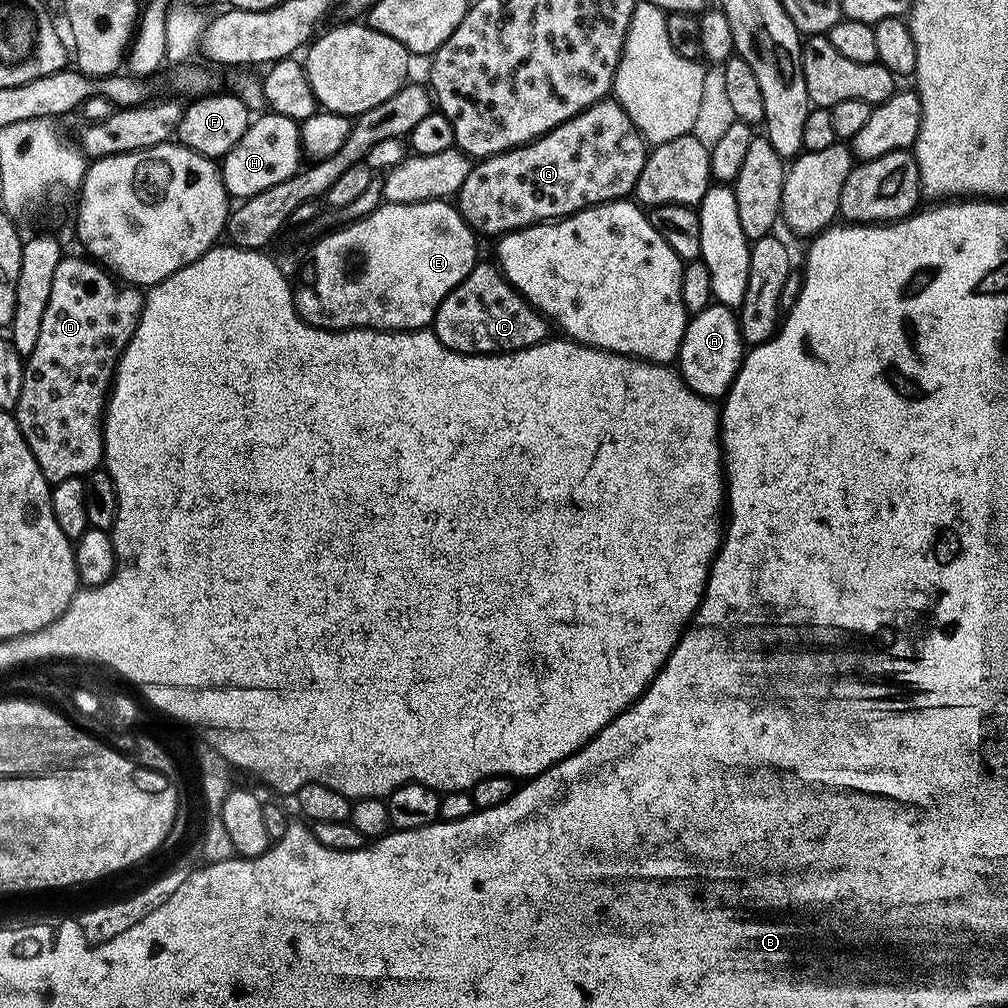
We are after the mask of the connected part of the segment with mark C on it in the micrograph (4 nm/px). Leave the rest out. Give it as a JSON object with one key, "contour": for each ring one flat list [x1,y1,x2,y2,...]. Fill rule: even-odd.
{"contour":[[478,262,446,294,430,325,438,342,467,356,490,356,502,352,517,352,549,339,550,321,541,314,519,290,500,272,495,263]]}

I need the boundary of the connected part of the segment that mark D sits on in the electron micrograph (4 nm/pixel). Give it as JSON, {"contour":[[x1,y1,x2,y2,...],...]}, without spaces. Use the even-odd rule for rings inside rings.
{"contour":[[65,255,54,269,54,283,50,286,46,314,42,314,38,346,26,358,22,394,14,409,22,438,26,438,26,446,30,446,49,485,66,478,89,476,103,465,104,410,110,399,112,378,144,309,145,293,139,287,121,282,99,263,80,256]]}

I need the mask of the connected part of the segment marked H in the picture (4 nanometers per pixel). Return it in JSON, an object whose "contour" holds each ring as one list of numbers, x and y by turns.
{"contour":[[271,110,260,115,264,114,249,123,246,134,238,138,234,150,222,157,220,177,224,179,224,188,229,197,243,198,262,194,262,190,270,190,270,186,286,182,286,178,293,176,302,167,299,123]]}

